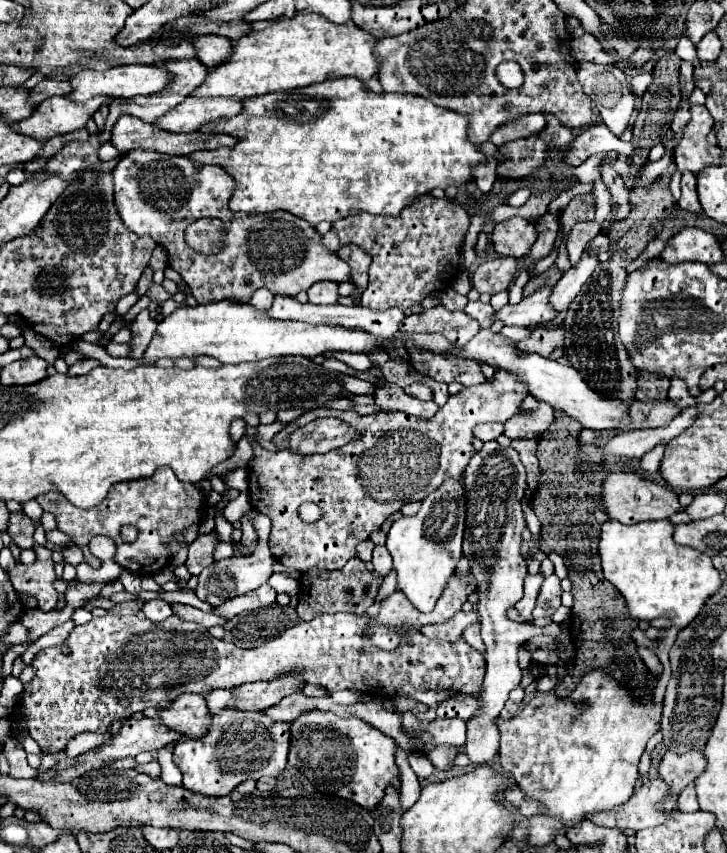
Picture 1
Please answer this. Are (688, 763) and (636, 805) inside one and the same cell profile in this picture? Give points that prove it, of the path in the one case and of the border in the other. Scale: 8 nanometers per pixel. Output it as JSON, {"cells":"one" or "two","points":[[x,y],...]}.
{"cells":"two","points":[[658,776],[665,784],[669,785],[669,791],[668,794],[665,794],[663,801],[657,806],[657,810],[672,813]]}

